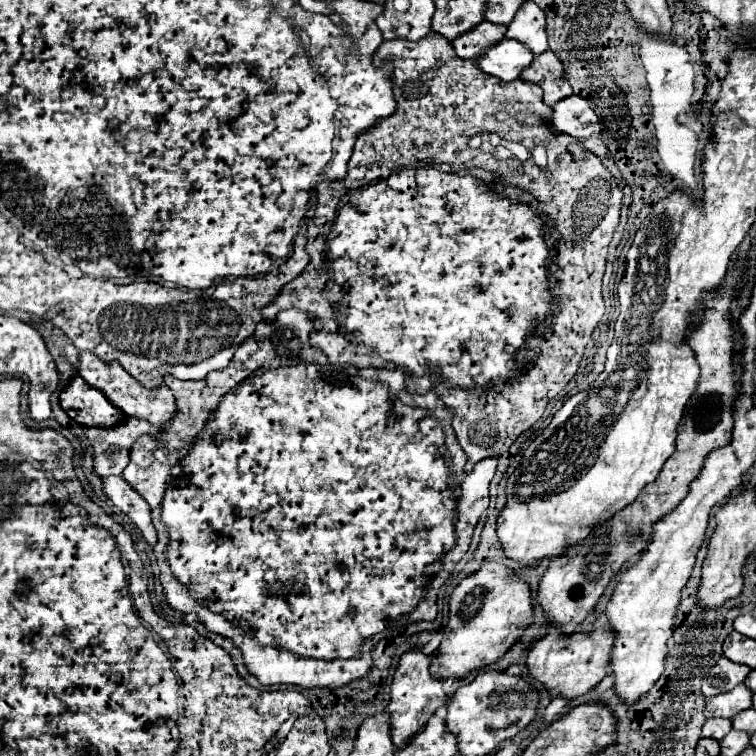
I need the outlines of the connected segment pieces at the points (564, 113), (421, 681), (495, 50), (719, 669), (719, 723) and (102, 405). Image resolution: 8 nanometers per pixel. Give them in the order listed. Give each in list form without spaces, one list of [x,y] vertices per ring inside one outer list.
[[[571,95],[571,97],[565,97],[559,103],[555,103],[553,113],[551,113],[551,117],[545,119],[545,123],[555,133],[567,133],[577,139],[601,133],[597,115],[591,111],[587,99],[583,99],[579,95]]]
[[[411,649],[407,651],[399,667],[393,675],[391,683],[391,701],[389,701],[389,725],[391,725],[391,737],[393,745],[401,749],[413,735],[417,735],[425,721],[441,707],[447,703],[447,695],[443,693],[443,681],[437,681],[429,675],[429,661],[433,655],[425,655],[421,649]]]
[[[503,37],[497,45],[485,51],[483,57],[479,55],[475,63],[483,73],[493,75],[501,81],[511,81],[517,79],[525,67],[529,67],[533,57],[535,55],[523,43]]]
[[[721,657],[717,661],[717,665],[711,667],[711,671],[705,675],[701,691],[703,691],[705,697],[731,691],[735,685],[739,685],[739,683],[745,681],[745,677],[749,675],[749,671],[751,671],[749,667],[733,663],[727,657]]]
[[[707,719],[703,725],[703,737],[711,737],[721,741],[729,731],[731,731],[731,721],[729,719]]]
[[[75,375],[65,391],[61,391],[59,403],[75,423],[85,427],[113,427],[123,419],[121,411],[117,411],[103,393],[87,385],[79,375]]]

